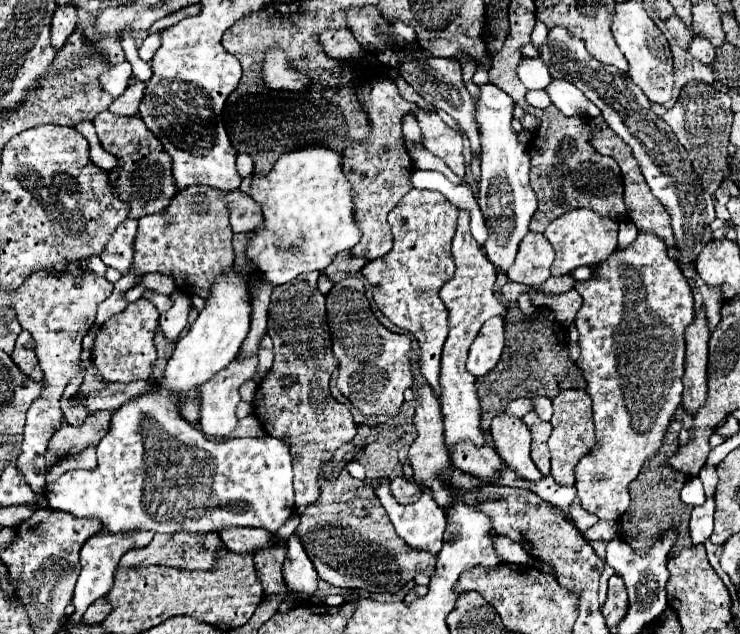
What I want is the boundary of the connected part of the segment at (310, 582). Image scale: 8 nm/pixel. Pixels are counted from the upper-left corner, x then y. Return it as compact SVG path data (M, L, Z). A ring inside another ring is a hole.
M295 534L291 536L291 540L287 544L287 558L285 558L283 570L287 570L287 572L283 572L283 576L291 590L295 590L307 598L313 598L317 594L317 582L319 582L317 570L313 568L311 560L307 558L307 554Z

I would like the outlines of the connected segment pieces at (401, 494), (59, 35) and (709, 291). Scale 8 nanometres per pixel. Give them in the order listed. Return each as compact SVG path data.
M397 476L395 480L391 480L391 494L399 504L407 506L407 504L413 504L415 500L419 500L423 492L417 484L407 480L405 476Z
M57 8L53 14L51 24L51 46L55 52L59 52L65 44L65 40L73 34L77 26L77 10L75 8Z
M693 272L693 282L695 282L695 292L699 298L703 298L703 308L707 314L707 326L713 332L715 326L721 320L721 306L723 306L723 294L719 286L709 286L701 280L697 272Z

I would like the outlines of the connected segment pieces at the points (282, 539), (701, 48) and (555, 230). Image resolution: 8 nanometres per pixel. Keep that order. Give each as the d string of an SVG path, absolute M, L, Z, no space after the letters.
M295 512L293 520L289 520L289 524L285 524L285 528L281 528L281 532L277 534L271 534L259 528L225 528L225 532L219 532L219 536L231 552L255 556L259 550L285 544L297 528L297 518L299 514Z
M701 36L693 38L693 42L689 46L689 52L691 52L691 56L695 60L699 60L705 66L709 66L713 62L713 58L715 58L715 48L709 46L709 42L705 38L701 38Z
M573 210L553 220L545 230L547 240L555 248L555 262L551 266L551 276L565 276L579 266L597 266L605 262L617 250L617 228L619 228L617 220L597 216L595 212L589 210Z

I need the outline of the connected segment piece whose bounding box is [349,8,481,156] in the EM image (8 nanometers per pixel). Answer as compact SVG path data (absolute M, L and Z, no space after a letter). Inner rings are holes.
M363 8L363 10L349 10L349 28L355 36L355 40L367 50L377 56L377 60L385 66L397 68L401 76L421 92L429 104L445 110L455 122L463 128L465 136L471 142L471 152L473 156L481 156L481 134L477 128L475 120L475 100L467 92L463 78L461 78L461 64L455 60L445 60L445 58L429 58L421 48L417 48L417 38L413 34L411 26L401 24L399 20L385 20L379 16L377 8Z

